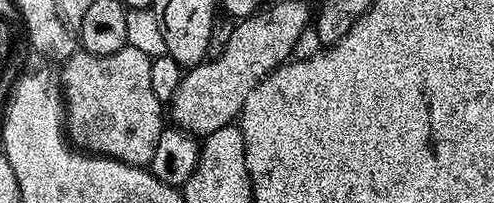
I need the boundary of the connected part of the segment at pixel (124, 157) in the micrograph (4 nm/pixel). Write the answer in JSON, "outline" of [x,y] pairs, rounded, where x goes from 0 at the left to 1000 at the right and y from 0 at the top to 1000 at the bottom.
{"outline":[[[267,217],[251,227],[241,256],[219,266],[217,276],[200,276],[198,266],[176,266],[158,256],[130,291],[126,345],[119,345],[119,419],[128,468],[132,512],[132,635],[136,675],[150,724],[158,739],[174,744],[182,759],[200,759],[209,778],[231,778],[243,798],[253,798],[259,818],[300,823],[314,768],[314,729],[322,709],[322,670],[330,635],[326,606],[326,562],[330,581],[330,512],[314,473],[312,443],[306,438],[306,315],[310,291],[302,286],[289,256],[281,256],[281,236],[273,236]]]}

